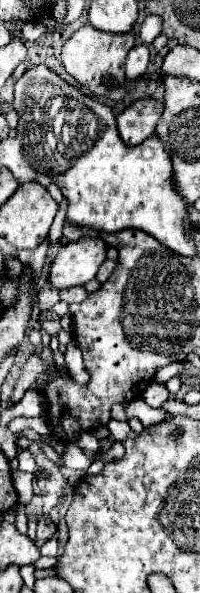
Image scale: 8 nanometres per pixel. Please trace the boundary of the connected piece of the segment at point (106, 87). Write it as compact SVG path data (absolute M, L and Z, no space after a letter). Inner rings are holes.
M90 24L82 26L62 48L62 62L66 72L76 78L82 86L86 86L96 96L106 96L110 100L122 100L126 94L126 76L124 76L124 60L128 50L136 42L136 30L128 34L108 34L94 30Z

